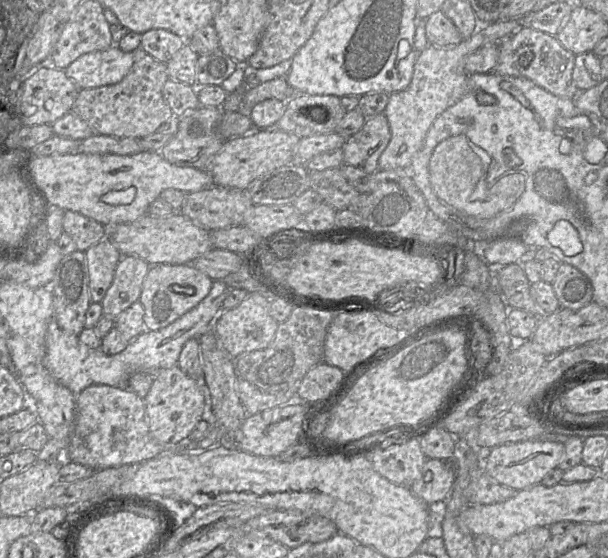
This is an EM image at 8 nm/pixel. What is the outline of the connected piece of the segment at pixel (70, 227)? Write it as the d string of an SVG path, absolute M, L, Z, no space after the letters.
M71 210L64 212L63 231L72 237L77 250L82 252L107 237L104 225Z

